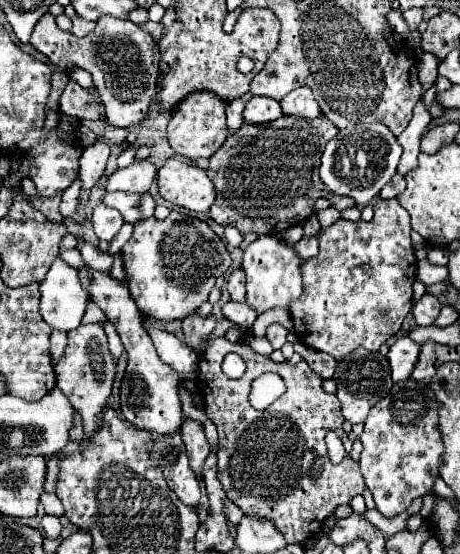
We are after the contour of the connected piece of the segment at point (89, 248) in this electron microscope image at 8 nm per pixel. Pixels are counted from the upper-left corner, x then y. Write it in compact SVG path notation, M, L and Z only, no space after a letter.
M84 242L80 248L80 254L82 254L82 260L86 262L86 266L90 270L98 270L98 272L110 272L110 266L112 266L112 256L102 252L98 248L98 242Z

